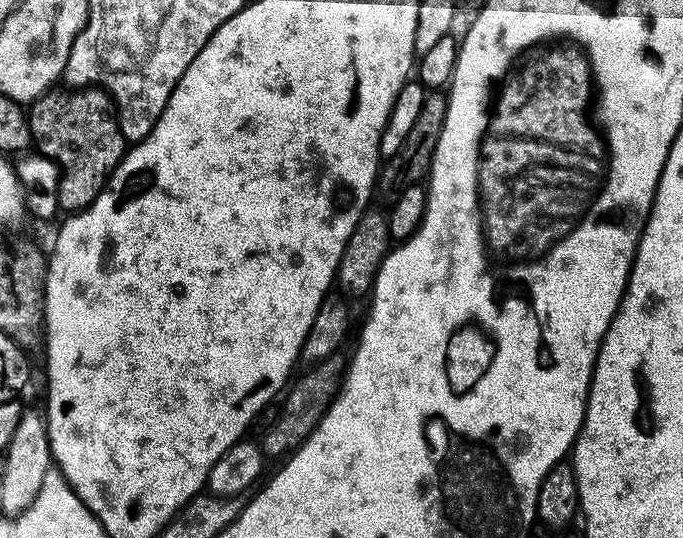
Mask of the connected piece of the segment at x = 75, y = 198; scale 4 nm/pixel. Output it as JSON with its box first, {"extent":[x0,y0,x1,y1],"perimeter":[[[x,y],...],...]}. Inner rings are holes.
{"extent":[27,86,126,214],"perimeter":[[[87,86],[85,88],[77,88],[69,91],[69,96],[64,92],[56,92],[57,90],[49,90],[40,97],[39,100],[32,101],[30,107],[27,109],[28,125],[30,126],[30,134],[32,135],[32,142],[35,151],[39,155],[46,157],[48,160],[53,160],[60,168],[60,181],[58,182],[58,202],[60,208],[68,214],[75,214],[80,211],[81,208],[89,208],[94,201],[98,198],[98,194],[104,191],[108,178],[111,176],[112,171],[120,165],[120,160],[124,157],[126,151],[126,141],[122,130],[120,129],[120,122],[116,119],[116,110],[112,102],[111,96],[99,86]]]}

